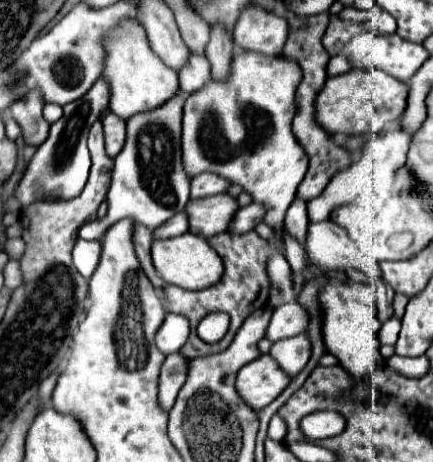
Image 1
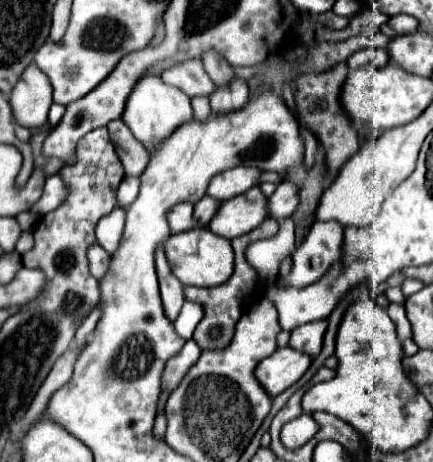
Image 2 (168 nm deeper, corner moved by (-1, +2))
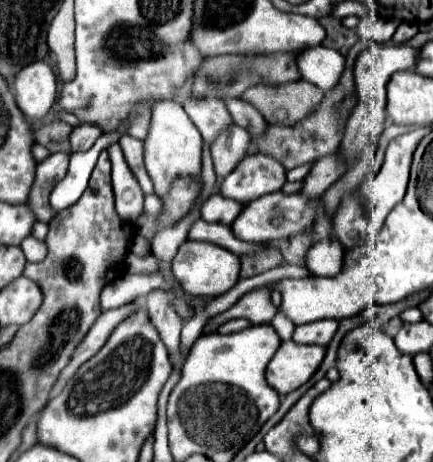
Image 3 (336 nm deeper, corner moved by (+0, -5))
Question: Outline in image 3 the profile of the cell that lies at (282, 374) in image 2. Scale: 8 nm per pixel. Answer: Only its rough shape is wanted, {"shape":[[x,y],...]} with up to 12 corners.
{"shape":[[282,342],[266,380],[288,394],[310,380],[326,346]]}

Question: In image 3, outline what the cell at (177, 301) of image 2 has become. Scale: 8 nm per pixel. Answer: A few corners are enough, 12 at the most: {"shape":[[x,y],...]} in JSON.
{"shape":[[162,290],[146,296],[146,312],[170,356],[180,348],[182,320]]}

